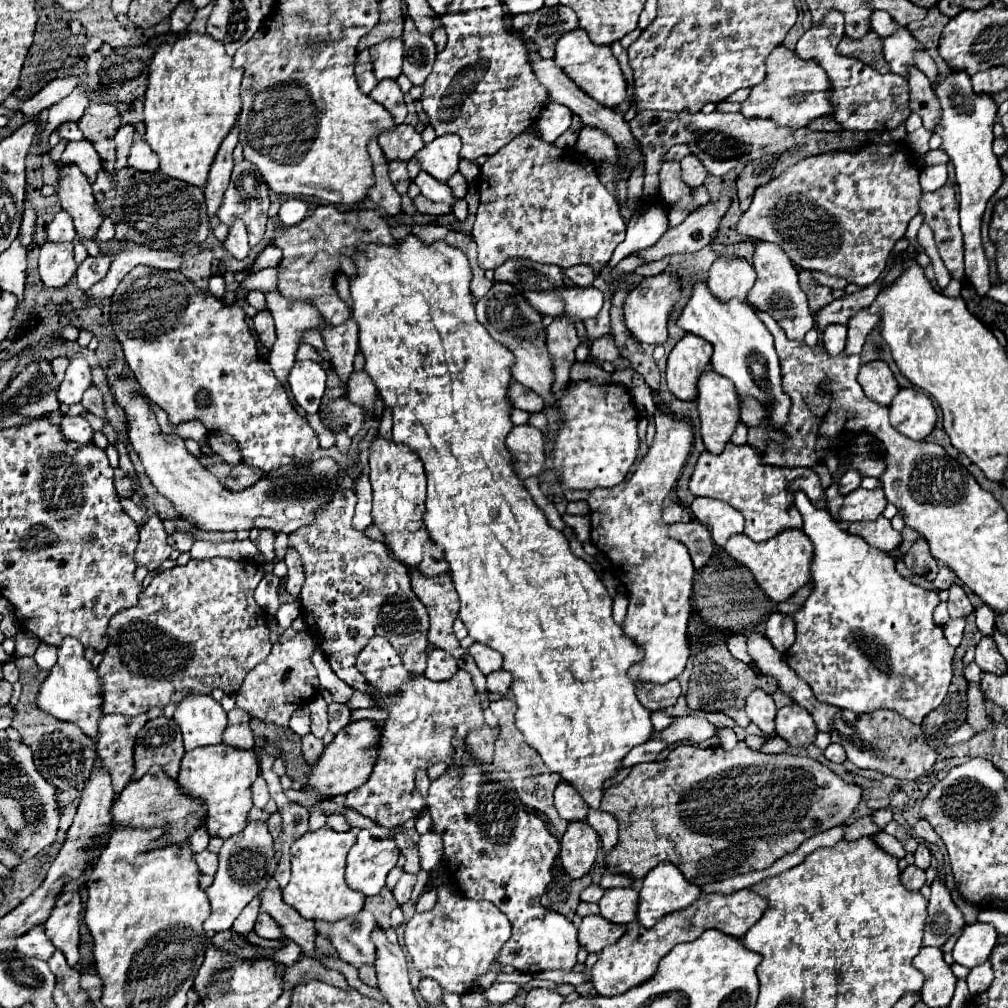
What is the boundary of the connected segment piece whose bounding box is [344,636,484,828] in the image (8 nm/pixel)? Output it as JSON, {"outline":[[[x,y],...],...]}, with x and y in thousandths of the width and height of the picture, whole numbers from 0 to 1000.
{"outline":[[[369,631],[365,635],[353,649],[353,663],[361,669],[365,681],[371,683],[367,688],[371,702],[383,704],[385,712],[379,716],[369,768],[357,782],[343,788],[341,800],[371,813],[379,821],[393,821],[413,812],[421,800],[411,778],[413,766],[425,764],[433,756],[446,758],[452,748],[448,734],[460,734],[466,724],[480,720],[476,690],[468,681],[466,669],[460,665],[454,665],[440,677],[407,669],[381,631]]]}

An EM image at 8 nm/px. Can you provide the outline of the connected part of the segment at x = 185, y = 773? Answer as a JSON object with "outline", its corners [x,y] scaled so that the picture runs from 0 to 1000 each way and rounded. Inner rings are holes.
{"outline":[[[212,738],[185,746],[175,776],[181,780],[183,788],[202,796],[204,825],[208,829],[218,829],[224,833],[242,823],[244,819],[246,804],[250,802],[248,780],[254,774],[254,764],[256,764],[256,752],[250,744],[234,744],[230,740]]]}

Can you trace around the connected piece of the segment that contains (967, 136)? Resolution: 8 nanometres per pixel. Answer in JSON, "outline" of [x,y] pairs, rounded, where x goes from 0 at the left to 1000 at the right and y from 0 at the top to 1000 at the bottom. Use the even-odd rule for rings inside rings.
{"outline":[[[950,69],[942,71],[938,77],[929,79],[925,87],[935,107],[933,121],[927,129],[935,137],[935,149],[942,155],[942,161],[948,167],[948,183],[952,187],[952,228],[956,232],[958,274],[968,286],[968,290],[976,294],[982,286],[982,276],[980,276],[980,258],[976,254],[974,238],[972,238],[972,218],[974,218],[980,196],[990,188],[994,181],[994,169],[992,169],[990,157],[984,151],[984,139],[986,139],[984,127],[988,121],[990,105],[984,95],[968,93],[964,89],[962,75],[958,71],[950,71]],[[942,93],[954,95],[954,101],[948,103],[942,97]]]}

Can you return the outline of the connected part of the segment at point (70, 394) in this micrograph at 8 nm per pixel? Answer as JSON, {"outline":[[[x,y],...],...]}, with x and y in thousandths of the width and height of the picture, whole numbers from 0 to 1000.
{"outline":[[[71,355],[65,367],[65,373],[58,385],[58,397],[63,401],[79,399],[83,387],[91,381],[89,363],[83,355]]]}

